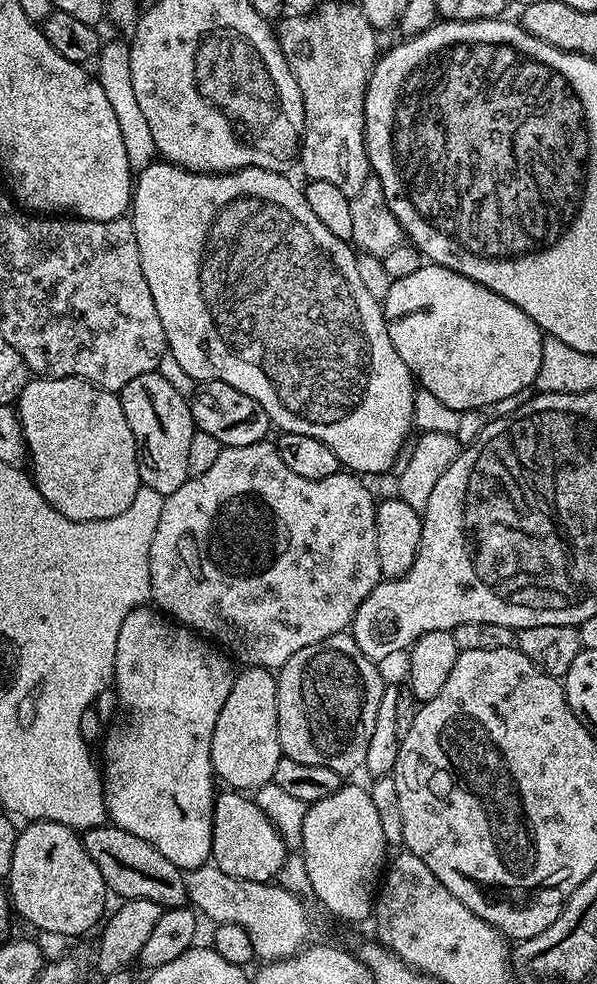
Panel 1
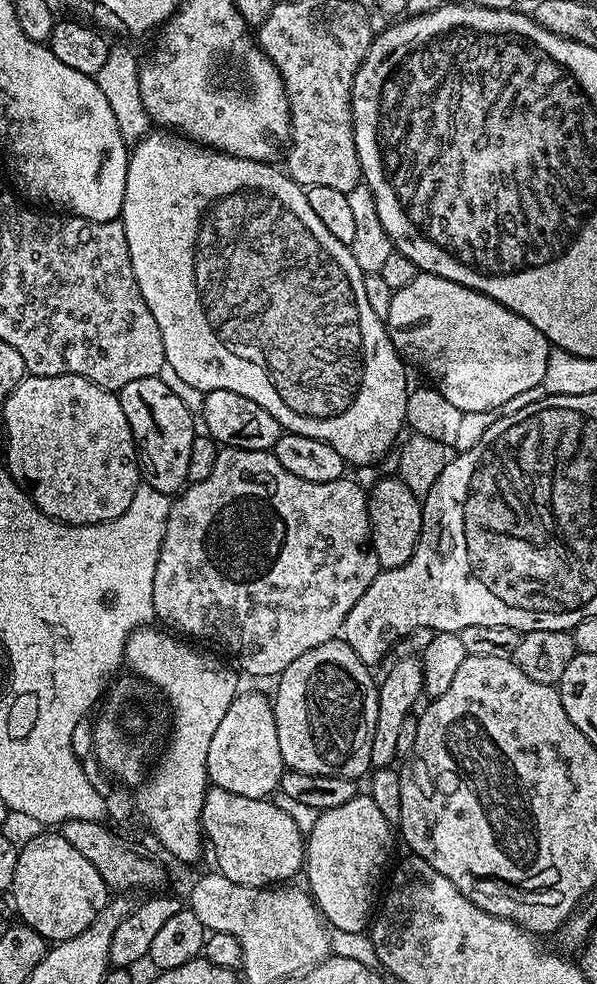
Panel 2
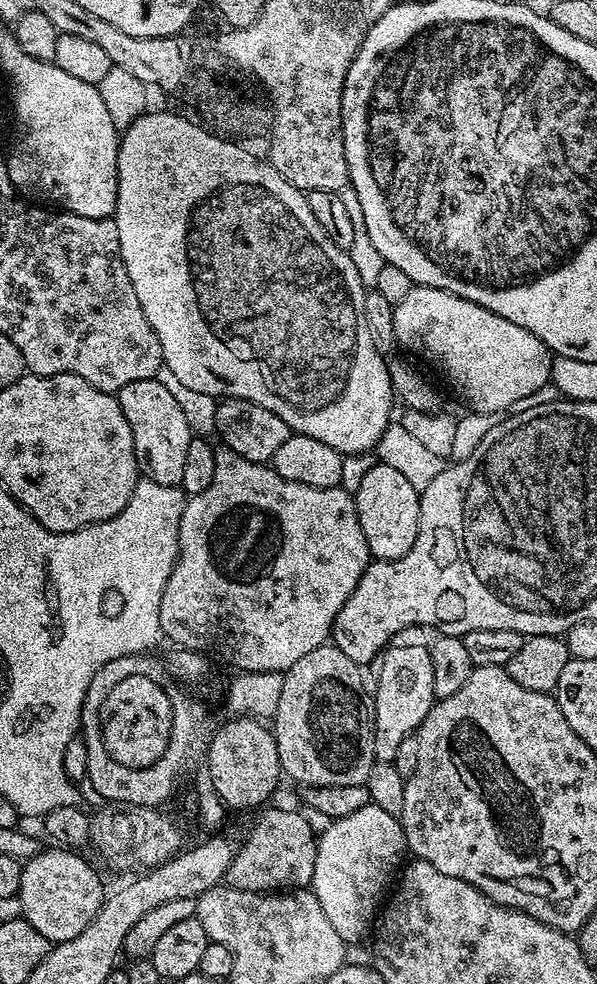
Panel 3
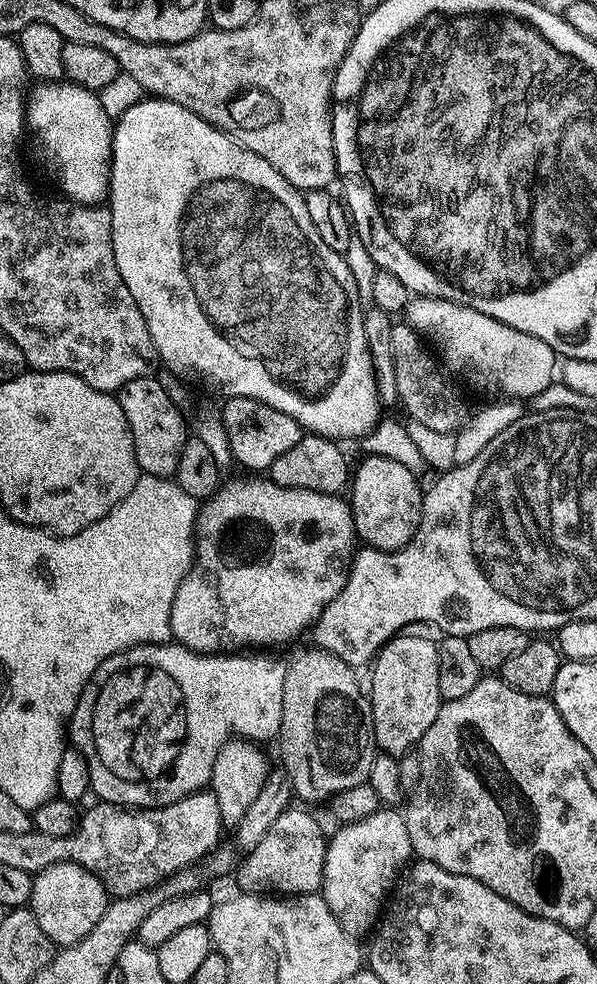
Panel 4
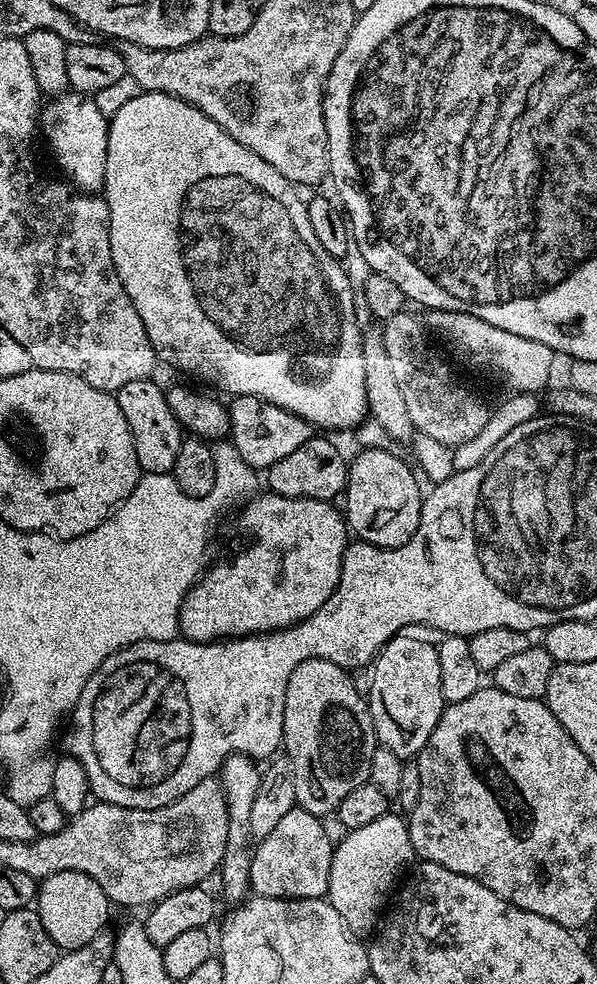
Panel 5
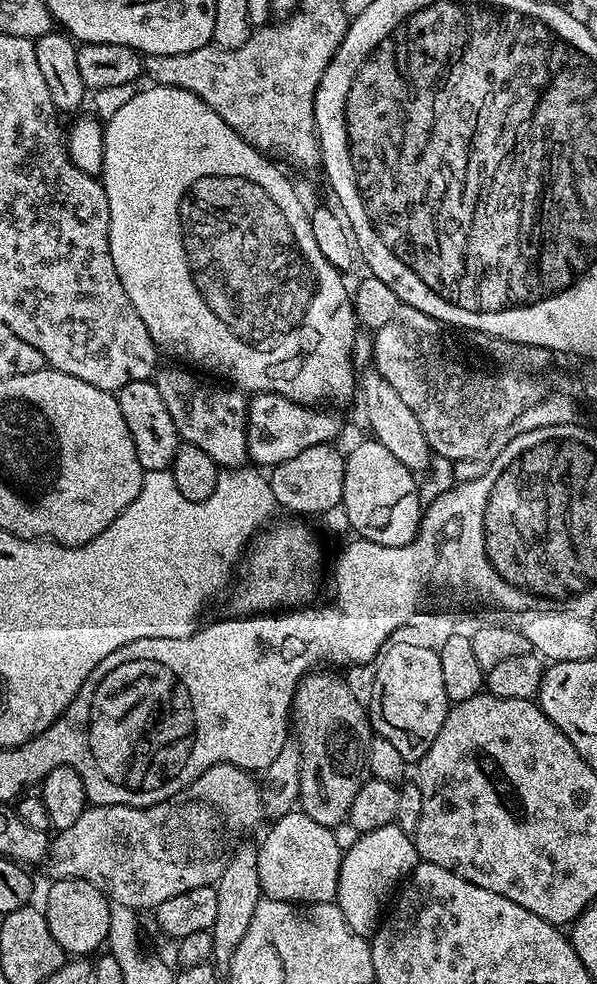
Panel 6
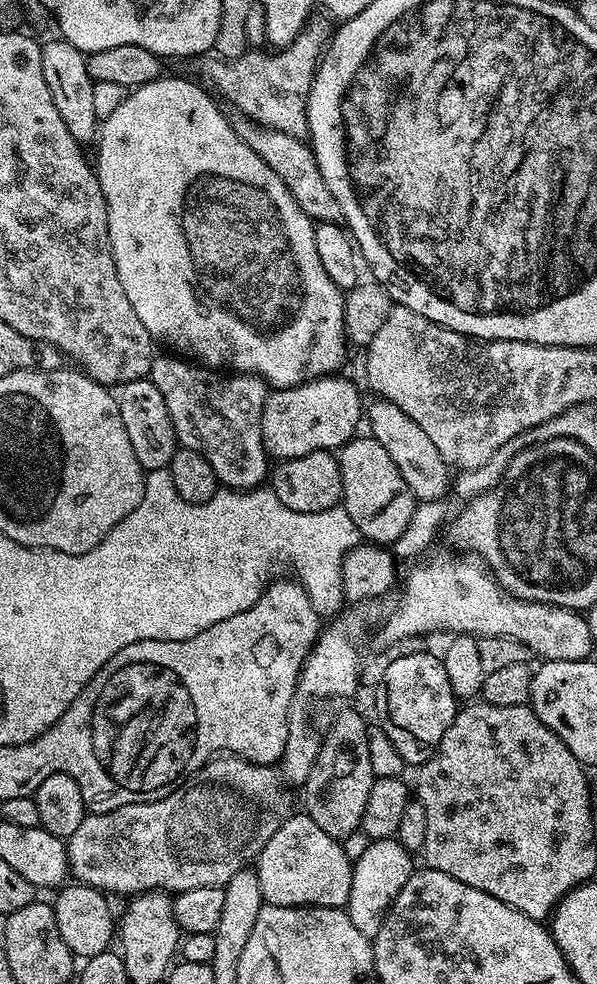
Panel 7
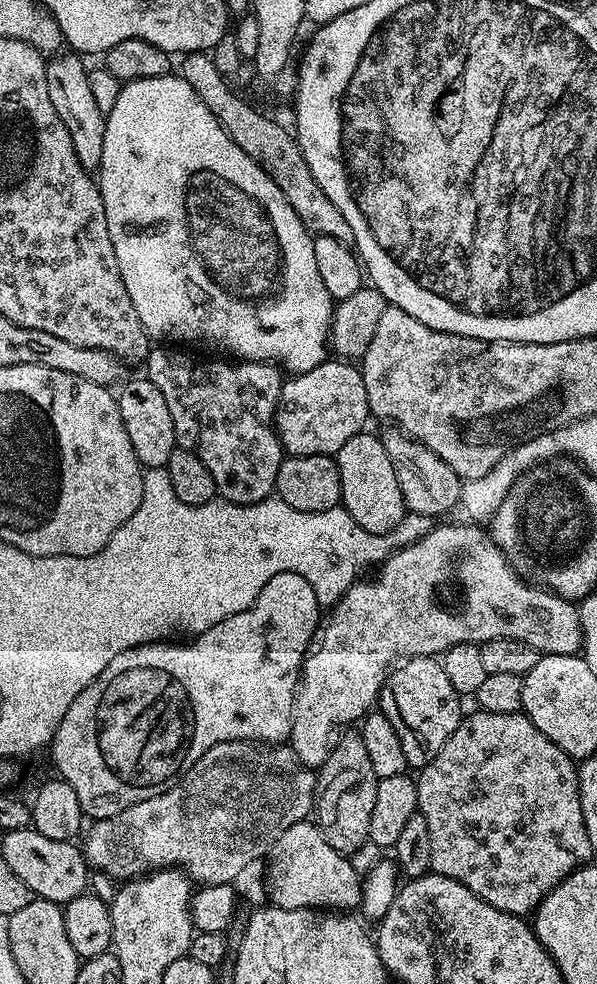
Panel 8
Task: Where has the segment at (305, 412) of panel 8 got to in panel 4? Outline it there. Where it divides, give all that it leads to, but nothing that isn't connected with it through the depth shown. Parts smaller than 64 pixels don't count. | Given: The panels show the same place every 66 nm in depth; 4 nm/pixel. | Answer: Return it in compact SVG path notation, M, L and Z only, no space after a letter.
M230 396L223 401L222 419L226 426L228 451L232 459L244 470L266 470L278 458L278 454L286 454L306 434L290 414L282 414L282 410L274 410L254 398Z

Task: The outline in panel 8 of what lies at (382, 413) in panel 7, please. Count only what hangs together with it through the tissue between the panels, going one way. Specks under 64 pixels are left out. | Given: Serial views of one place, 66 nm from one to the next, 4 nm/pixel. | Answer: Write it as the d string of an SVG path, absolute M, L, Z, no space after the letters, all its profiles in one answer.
M388 426L385 429L385 432L382 432L384 449L386 454L390 454L394 474L398 474L398 487L402 490L405 509L409 512L426 514L433 518L440 518L439 516L443 512L448 512L451 508L455 509L460 503L460 486L462 483L460 475L454 470L450 470L450 466L446 466L446 462L442 462L442 458L438 458L438 454L434 454L426 446L422 446L417 440L413 440L412 437L405 436L399 428Z

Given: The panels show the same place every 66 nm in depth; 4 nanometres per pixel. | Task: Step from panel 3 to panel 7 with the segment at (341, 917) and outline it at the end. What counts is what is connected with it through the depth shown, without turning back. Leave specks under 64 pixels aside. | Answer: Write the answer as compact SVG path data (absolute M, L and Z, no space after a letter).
M395 838L374 840L365 845L364 853L358 858L356 856L352 865L352 881L346 911L350 922L354 922L354 926L362 930L362 934L375 938L378 930L382 930L384 917L398 898L402 886L406 886L406 882L412 876L414 856L413 853L407 852Z

